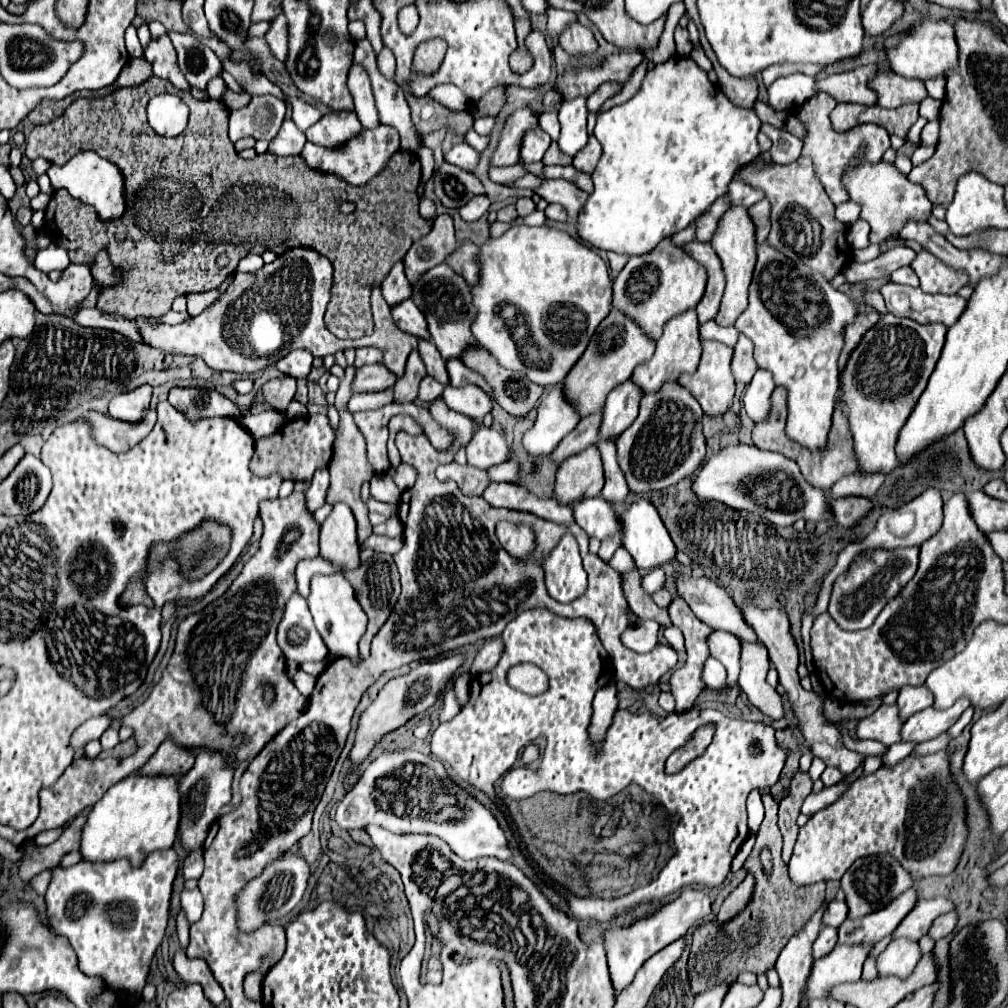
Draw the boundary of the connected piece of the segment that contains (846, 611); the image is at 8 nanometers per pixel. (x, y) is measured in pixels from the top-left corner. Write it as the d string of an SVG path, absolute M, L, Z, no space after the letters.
M917 546L875 550L875 552L867 552L865 556L857 556L851 562L849 572L835 580L827 612L833 616L833 620L843 630L869 628L875 622L875 618L879 616L879 612L883 610L885 596L889 596L889 600L891 600L915 576L917 562L919 562L919 548Z

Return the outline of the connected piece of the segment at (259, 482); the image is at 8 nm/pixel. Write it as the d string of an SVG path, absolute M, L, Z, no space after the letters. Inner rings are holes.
M159 402L157 414L159 420L153 432L125 454L115 454L95 444L87 432L85 420L75 420L55 428L43 444L41 460L53 472L53 494L49 494L43 508L33 512L29 520L43 524L45 532L53 536L59 570L56 572L58 586L52 605L54 608L59 606L58 612L65 613L81 605L89 614L99 611L106 617L118 616L122 609L119 597L129 580L143 572L149 546L157 540L175 540L183 532L199 526L201 520L213 518L233 528L233 544L225 560L211 574L199 582L185 582L177 572L179 562L167 560L163 562L163 568L157 568L145 576L147 594L153 598L157 608L165 602L175 602L179 592L181 600L197 600L205 596L235 564L253 536L253 522L259 514L259 502L277 498L279 484L283 482L281 476L259 478L251 474L249 460L253 456L255 440L237 420L189 420L169 402ZM85 546L99 550L109 570L107 585L90 599L76 583L68 580L69 570L77 570L79 554Z

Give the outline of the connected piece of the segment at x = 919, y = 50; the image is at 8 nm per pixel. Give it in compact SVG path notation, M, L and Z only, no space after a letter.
M925 20L911 28L911 34L895 48L887 50L887 60L891 64L891 70L895 74L901 74L905 78L945 78L947 70L953 70L959 66L959 44L953 32L953 26L945 20Z

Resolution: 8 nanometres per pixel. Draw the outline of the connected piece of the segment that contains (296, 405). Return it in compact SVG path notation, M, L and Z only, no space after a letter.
M291 400L289 406L287 406L287 416L289 418L305 418L307 416L305 404L301 404L299 400Z

